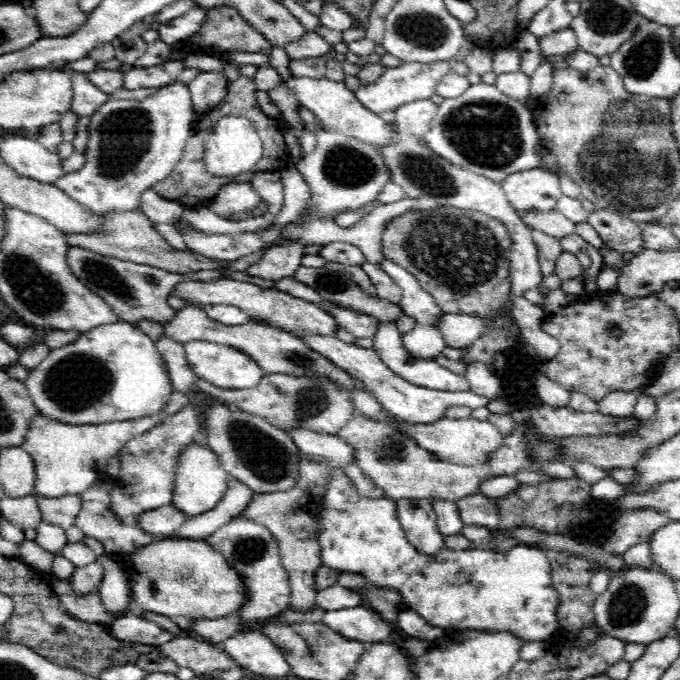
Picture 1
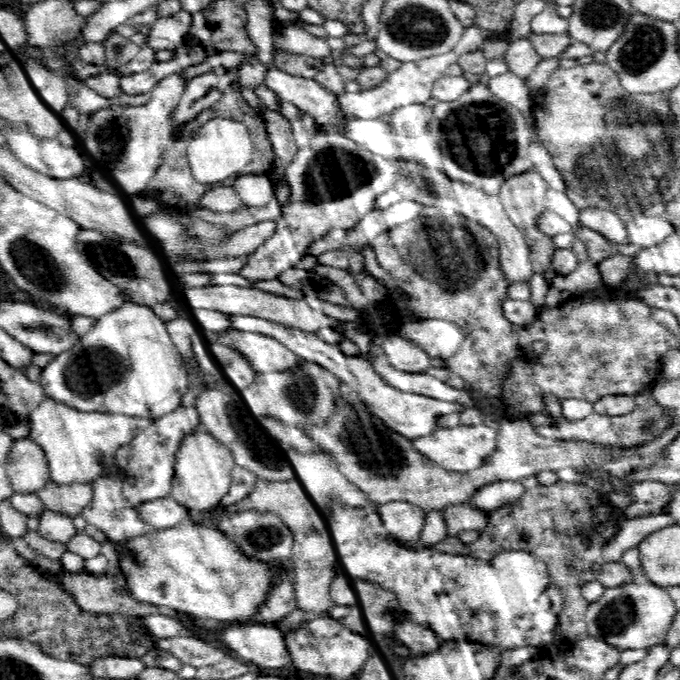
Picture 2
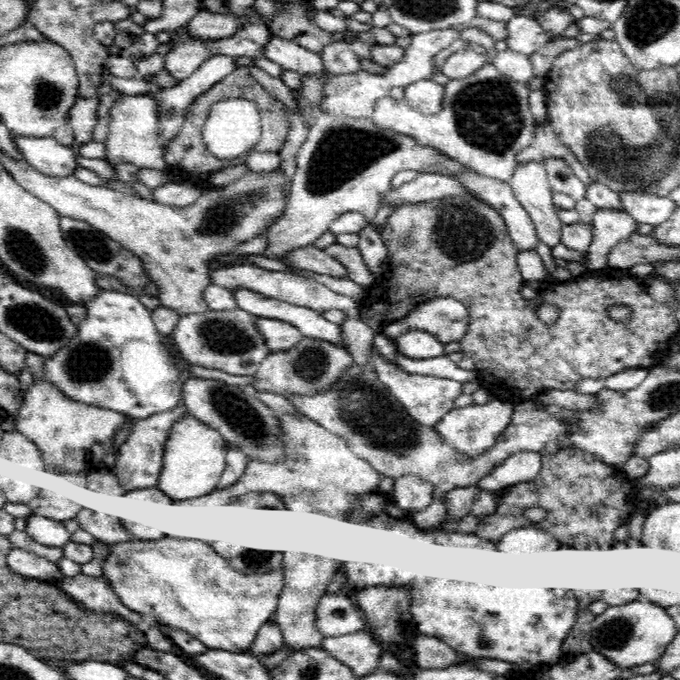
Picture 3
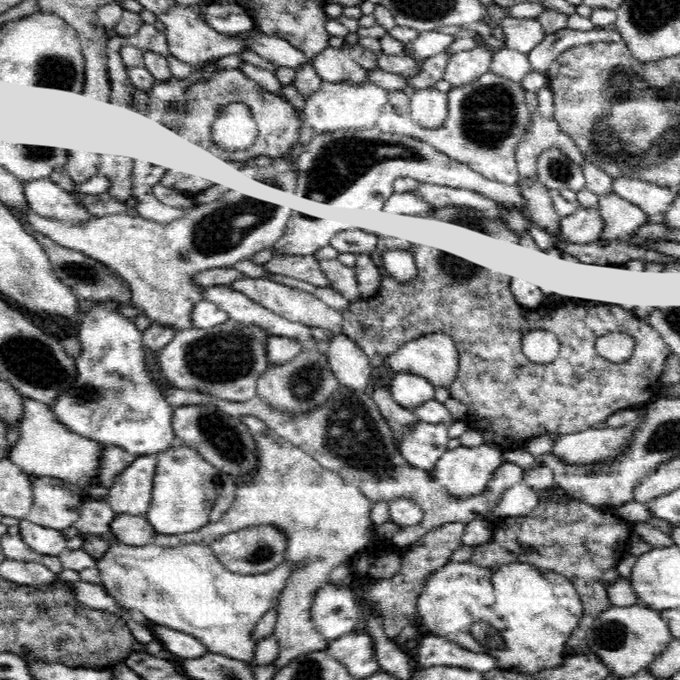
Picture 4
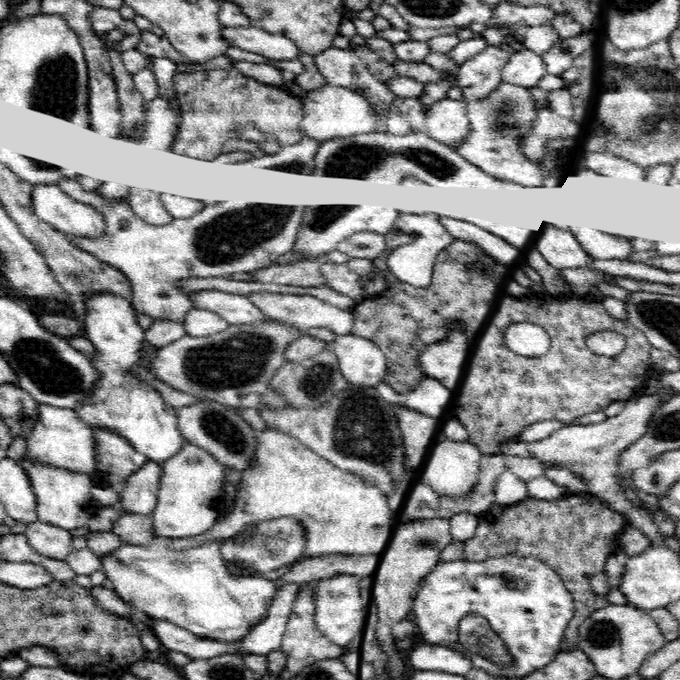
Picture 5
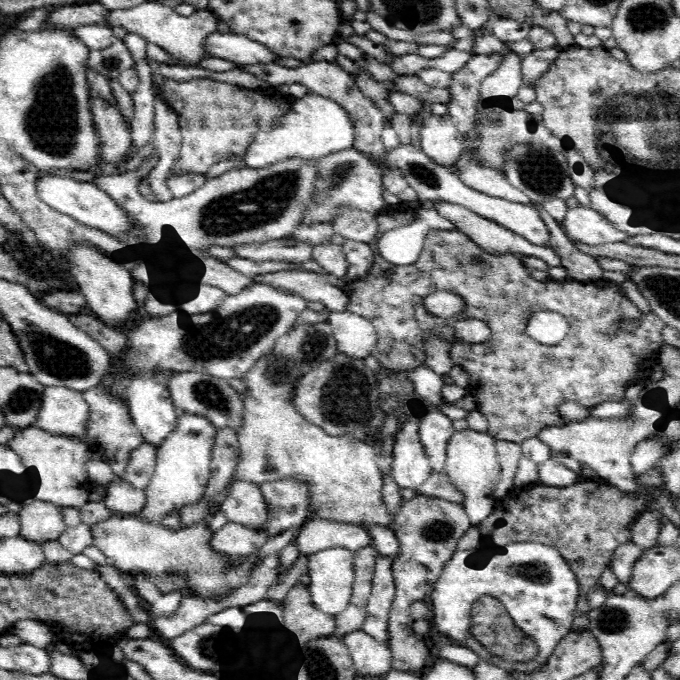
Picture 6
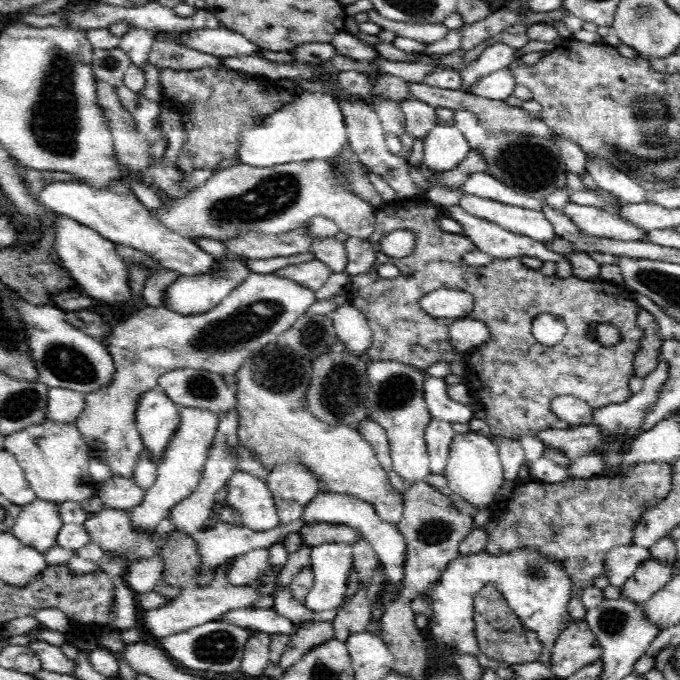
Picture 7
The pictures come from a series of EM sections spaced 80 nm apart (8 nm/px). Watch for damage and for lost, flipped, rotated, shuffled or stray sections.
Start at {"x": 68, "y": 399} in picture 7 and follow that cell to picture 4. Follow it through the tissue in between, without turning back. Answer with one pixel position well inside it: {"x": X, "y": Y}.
{"x": 47, "y": 449}

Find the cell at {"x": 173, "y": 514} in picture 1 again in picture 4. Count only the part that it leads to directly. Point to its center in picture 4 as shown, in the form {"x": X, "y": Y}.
{"x": 129, "y": 530}

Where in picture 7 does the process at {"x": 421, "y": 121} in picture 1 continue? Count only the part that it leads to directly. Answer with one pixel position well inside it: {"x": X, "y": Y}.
{"x": 445, "y": 148}

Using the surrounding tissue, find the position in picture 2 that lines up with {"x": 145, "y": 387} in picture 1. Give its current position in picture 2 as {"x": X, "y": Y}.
{"x": 156, "y": 380}

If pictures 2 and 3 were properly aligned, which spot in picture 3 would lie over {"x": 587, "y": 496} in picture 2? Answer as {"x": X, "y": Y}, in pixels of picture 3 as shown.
{"x": 596, "y": 469}

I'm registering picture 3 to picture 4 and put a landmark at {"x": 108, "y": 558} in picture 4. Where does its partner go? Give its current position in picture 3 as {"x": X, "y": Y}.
{"x": 111, "y": 548}

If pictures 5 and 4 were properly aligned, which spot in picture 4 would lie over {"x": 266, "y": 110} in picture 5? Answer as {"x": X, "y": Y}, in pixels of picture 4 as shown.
{"x": 260, "y": 111}

